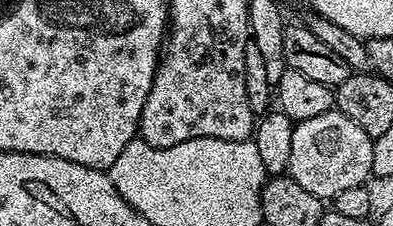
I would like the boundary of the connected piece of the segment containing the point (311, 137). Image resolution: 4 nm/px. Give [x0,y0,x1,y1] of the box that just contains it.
[288,108,374,200]

